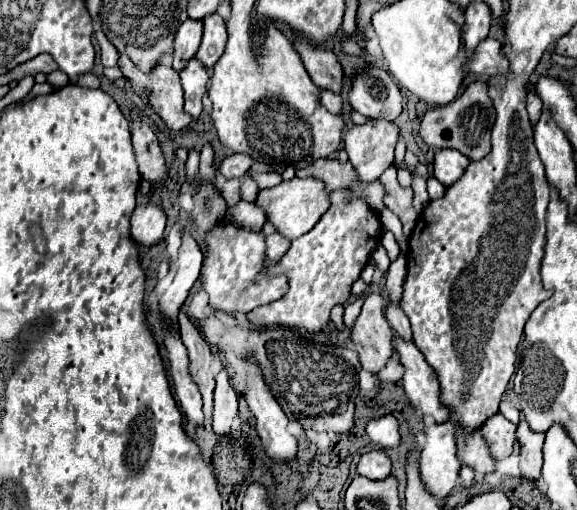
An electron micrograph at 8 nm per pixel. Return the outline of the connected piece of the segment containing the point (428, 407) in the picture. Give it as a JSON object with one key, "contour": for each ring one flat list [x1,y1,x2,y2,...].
{"contour":[[393,334,393,348,399,354,399,362,403,364,403,388,409,402,419,408,423,414,435,418,435,422,449,420,449,410,439,402,439,382,433,368,427,364,425,356,419,348]]}

